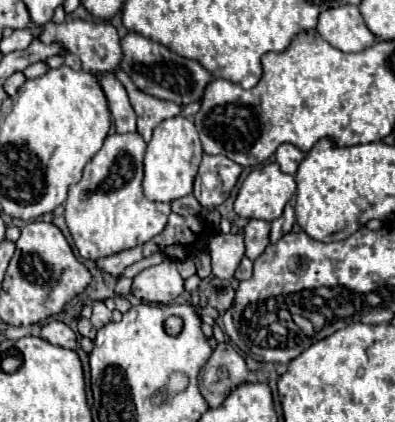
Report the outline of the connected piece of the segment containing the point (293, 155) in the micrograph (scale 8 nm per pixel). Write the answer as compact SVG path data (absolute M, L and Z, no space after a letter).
M290 143L280 145L278 151L276 151L276 163L280 165L280 169L282 169L284 173L294 175L294 173L298 171L298 165L300 165L302 161L304 161L304 153L302 153L298 147L290 145Z

